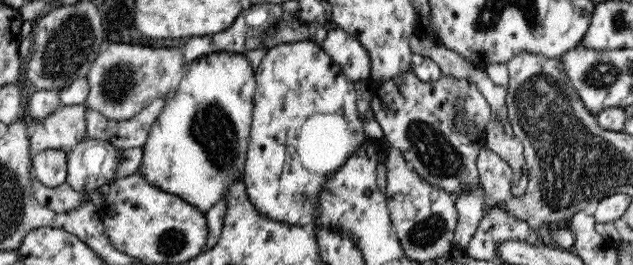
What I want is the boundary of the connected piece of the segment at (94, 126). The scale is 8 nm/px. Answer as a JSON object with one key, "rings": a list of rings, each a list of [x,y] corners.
{"rings":[[[164,99],[154,100],[128,122],[104,118],[100,111],[86,106],[84,119],[86,119],[87,138],[106,141],[120,150],[142,147],[152,124],[156,122],[158,114],[164,108],[164,102]]]}

